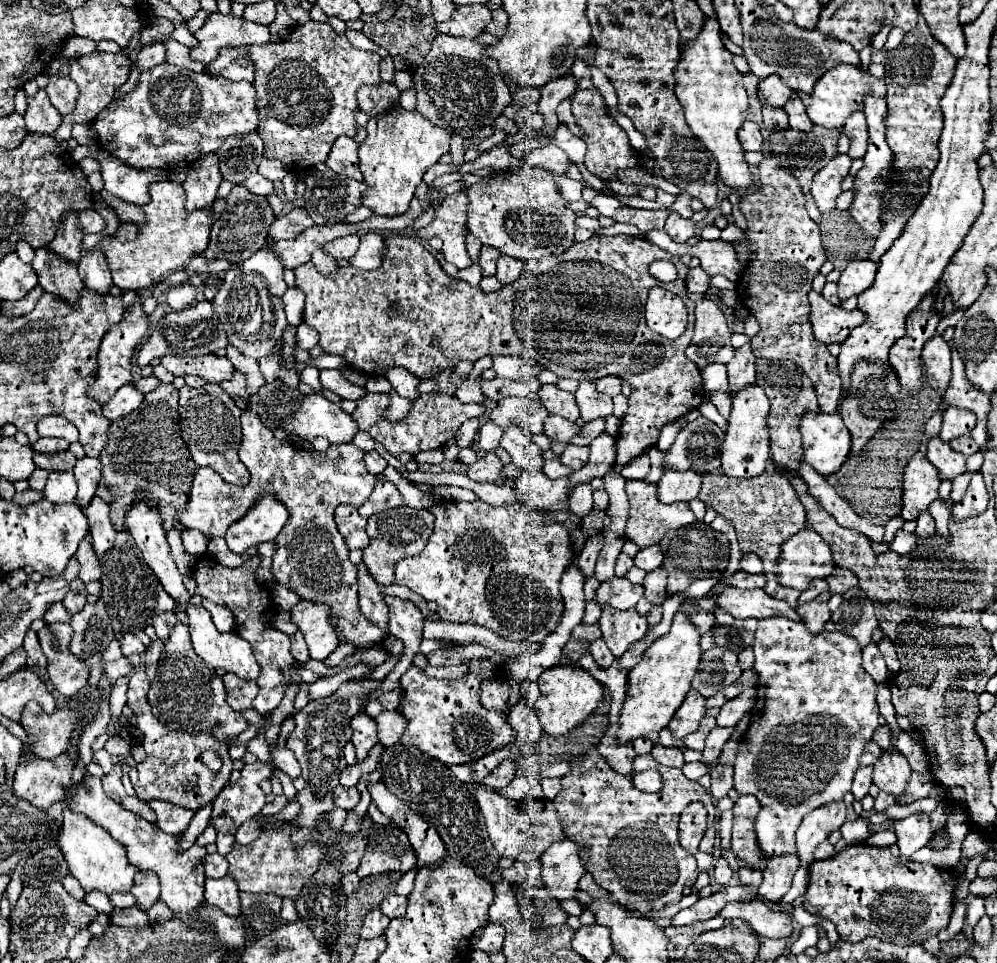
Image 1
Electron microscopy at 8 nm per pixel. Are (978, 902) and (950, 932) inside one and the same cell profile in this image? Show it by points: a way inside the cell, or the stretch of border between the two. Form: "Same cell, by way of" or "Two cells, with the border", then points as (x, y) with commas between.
Two cells, with the border (966, 924), (969, 897)

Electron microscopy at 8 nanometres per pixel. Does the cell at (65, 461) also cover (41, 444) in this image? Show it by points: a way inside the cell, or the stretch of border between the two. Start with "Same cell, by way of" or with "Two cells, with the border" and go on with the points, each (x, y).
Two cells, with the border (35, 452), (50, 454), (68, 450)

